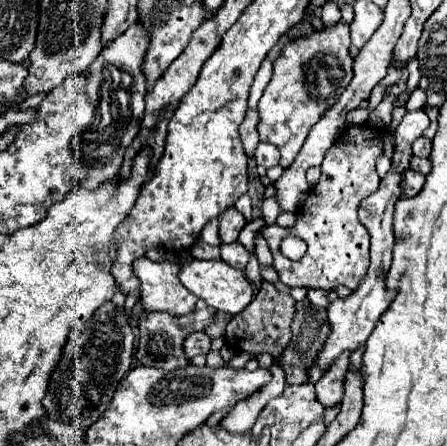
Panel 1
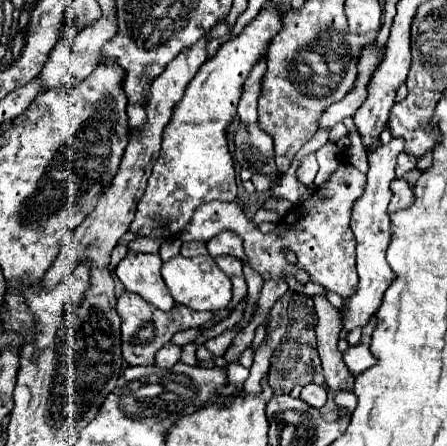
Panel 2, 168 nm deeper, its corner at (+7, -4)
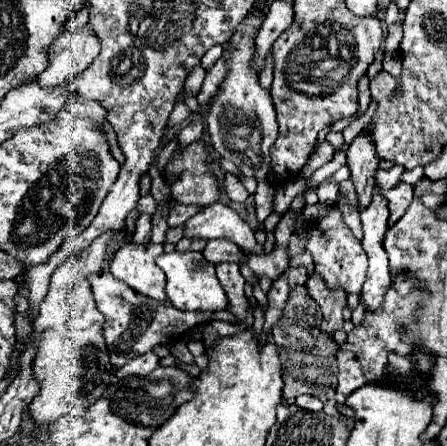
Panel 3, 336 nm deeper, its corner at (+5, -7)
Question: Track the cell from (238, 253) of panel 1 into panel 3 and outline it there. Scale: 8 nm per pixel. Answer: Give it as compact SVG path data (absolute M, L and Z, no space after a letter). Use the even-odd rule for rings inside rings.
M218 264L216 266L216 278L222 284L226 296L228 296L228 304L230 304L230 312L236 314L236 318L240 322L246 320L246 296L244 296L244 278L240 274L238 264Z

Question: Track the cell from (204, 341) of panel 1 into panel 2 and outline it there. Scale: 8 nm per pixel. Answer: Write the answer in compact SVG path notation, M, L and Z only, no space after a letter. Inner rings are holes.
M168 343L164 345L164 349L160 349L160 353L156 353L156 363L158 367L172 367L174 363L178 363L182 357L182 347L176 343Z

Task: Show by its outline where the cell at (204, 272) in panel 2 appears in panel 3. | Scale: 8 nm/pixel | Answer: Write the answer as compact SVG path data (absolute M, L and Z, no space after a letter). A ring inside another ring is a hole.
M164 252L158 256L156 264L166 274L166 296L178 310L224 310L228 306L228 298L218 286L218 278L214 274L214 266L202 256L202 252Z

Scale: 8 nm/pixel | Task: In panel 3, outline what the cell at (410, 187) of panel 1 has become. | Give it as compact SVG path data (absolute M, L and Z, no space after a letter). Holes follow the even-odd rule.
M402 182L396 184L394 188L382 192L382 196L386 196L388 208L390 208L390 218L388 218L390 226L394 226L402 218L402 212L406 212L412 194L414 194L414 188L410 184L402 184Z

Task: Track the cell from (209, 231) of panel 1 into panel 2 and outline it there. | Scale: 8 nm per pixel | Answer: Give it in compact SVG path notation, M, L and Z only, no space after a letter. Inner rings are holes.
M348 159L340 163L340 167L330 175L330 179L316 187L316 191L300 205L292 207L292 211L280 219L278 227L272 233L260 233L244 215L244 211L236 203L220 203L210 201L196 209L188 229L180 235L182 241L210 241L220 231L232 229L244 239L244 249L250 261L250 267L262 275L264 281L284 279L286 275L296 275L298 271L306 271L310 281L326 287L326 291L334 291L340 297L350 297L356 291L358 275L356 275L356 243L350 231L350 211L358 197L364 193L366 175L360 173ZM288 247L296 253L298 261L288 263L282 255L282 249Z

